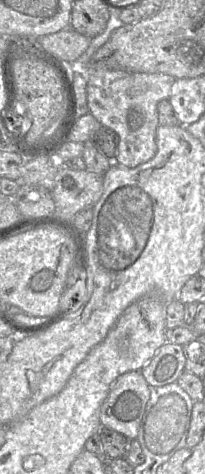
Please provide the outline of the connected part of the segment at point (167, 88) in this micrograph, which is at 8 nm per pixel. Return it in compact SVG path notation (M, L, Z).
M115 70L97 71L88 78L86 93L89 114L102 126L113 130L119 138L114 164L135 168L156 155L156 131L159 126L157 106L161 100L169 98L174 82L175 78L166 74Z

